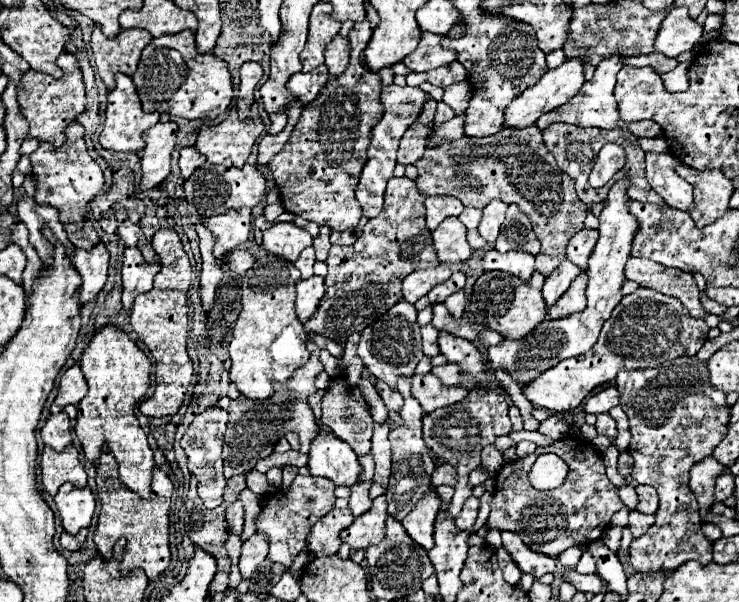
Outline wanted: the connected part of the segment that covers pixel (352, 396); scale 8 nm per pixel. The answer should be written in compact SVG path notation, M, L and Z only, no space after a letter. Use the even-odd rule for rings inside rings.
M344 376L330 380L325 390L322 416L334 430L338 438L346 440L358 456L370 452L372 438L372 416L370 406L362 398L357 386L348 384Z

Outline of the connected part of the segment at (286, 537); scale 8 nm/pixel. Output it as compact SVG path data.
M296 476L292 486L286 490L276 490L266 496L262 496L262 510L256 516L256 532L262 532L268 538L270 554L268 560L280 562L284 566L290 566L298 552L304 550L306 536L322 516L326 516L334 508L334 484L328 478L320 476Z

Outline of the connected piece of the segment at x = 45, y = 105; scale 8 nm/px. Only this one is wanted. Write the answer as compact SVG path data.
M64 52L58 58L58 66L62 68L64 76L60 80L54 80L48 74L42 72L34 72L28 70L18 84L18 104L20 104L20 112L22 116L28 120L28 134L26 138L36 138L40 142L50 142L52 146L60 146L66 140L66 126L70 122L74 122L86 108L86 90L84 90L84 82L82 82L82 72L78 66L78 60Z

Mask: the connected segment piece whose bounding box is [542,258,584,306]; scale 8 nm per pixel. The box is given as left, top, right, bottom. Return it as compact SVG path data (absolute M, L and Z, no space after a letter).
M568 258L562 260L560 266L550 274L550 278L546 278L546 284L544 284L544 290L542 290L544 300L546 300L546 306L552 306L570 288L572 280L576 276L580 276L582 272L584 270L582 268L576 268L576 264L568 262Z

